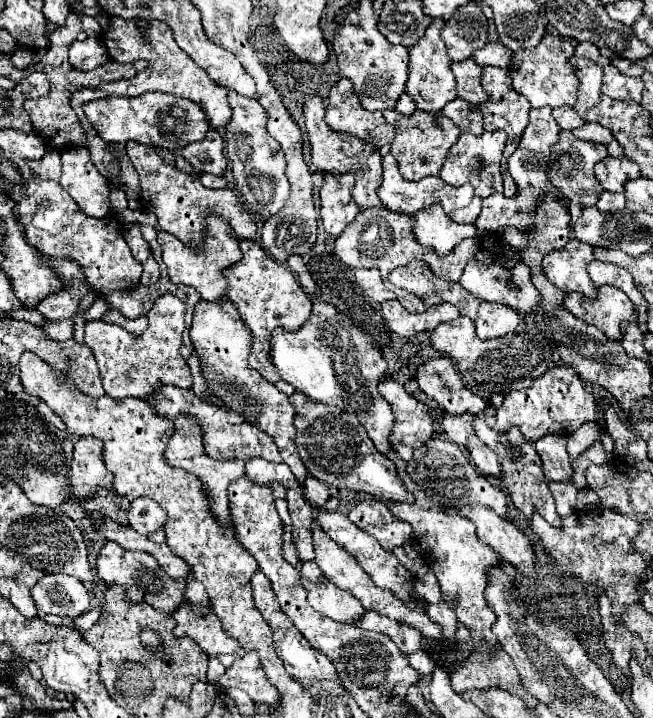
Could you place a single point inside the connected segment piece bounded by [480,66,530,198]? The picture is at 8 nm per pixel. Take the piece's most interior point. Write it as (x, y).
(507, 110)

